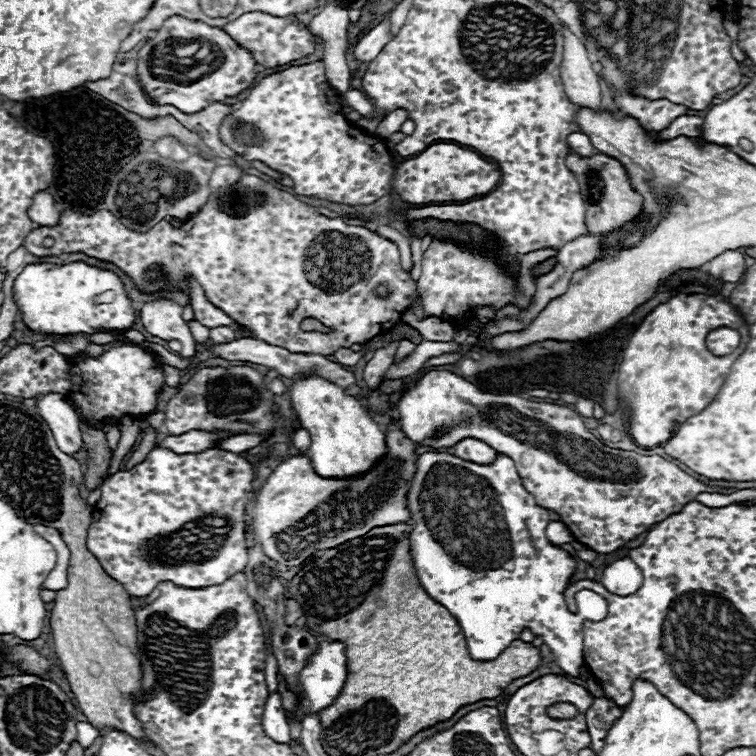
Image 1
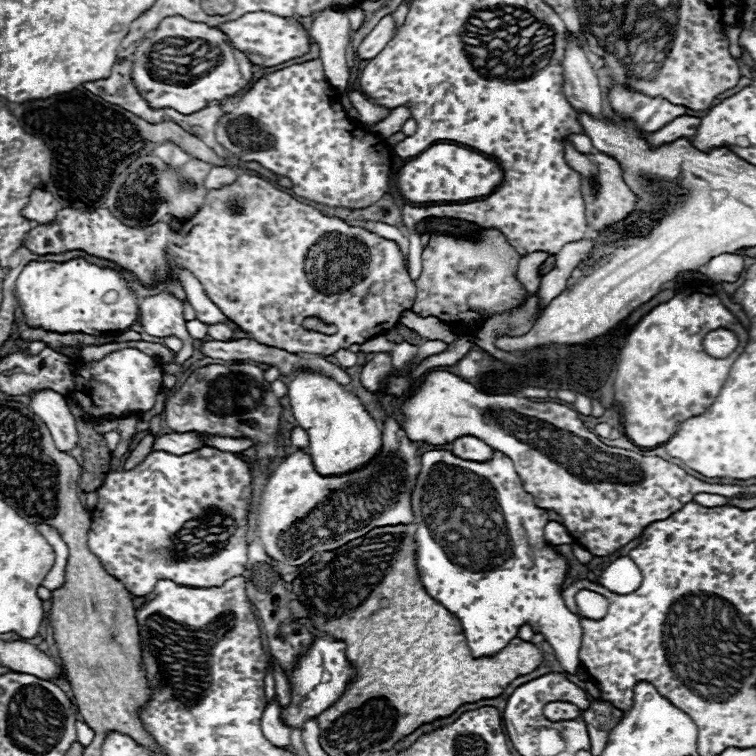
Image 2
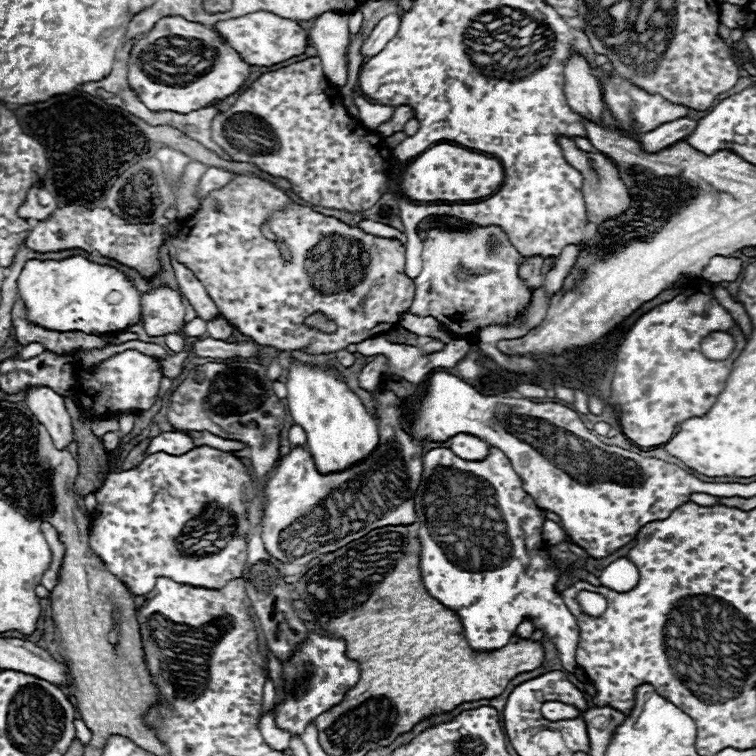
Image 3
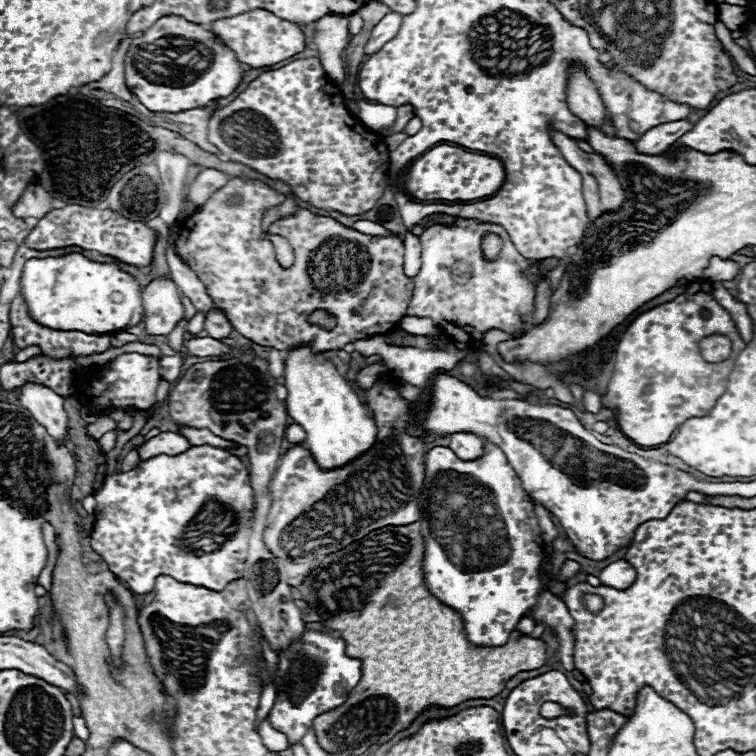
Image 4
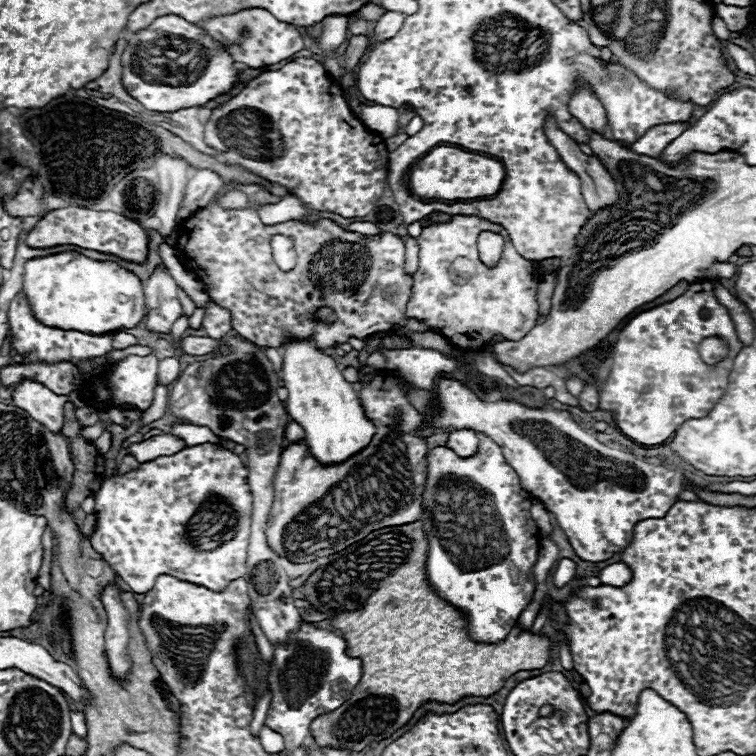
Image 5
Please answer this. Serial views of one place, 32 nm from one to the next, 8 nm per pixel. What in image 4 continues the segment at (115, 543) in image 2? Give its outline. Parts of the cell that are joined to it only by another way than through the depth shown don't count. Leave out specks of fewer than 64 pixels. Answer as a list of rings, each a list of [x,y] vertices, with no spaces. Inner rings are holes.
[[[204,444],[176,456],[154,456],[130,472],[108,476],[94,498],[96,522],[90,532],[92,550],[102,556],[130,592],[148,594],[160,574],[210,590],[222,590],[228,582],[244,576],[254,492],[246,466],[228,450]]]

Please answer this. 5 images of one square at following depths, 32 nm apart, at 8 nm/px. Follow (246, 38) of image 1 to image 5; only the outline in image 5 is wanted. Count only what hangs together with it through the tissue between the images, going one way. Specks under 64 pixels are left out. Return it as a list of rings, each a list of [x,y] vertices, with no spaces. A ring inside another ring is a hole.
[[[246,8],[246,10],[234,12],[234,14],[226,14],[226,16],[214,16],[210,20],[200,22],[198,26],[212,40],[220,42],[222,48],[232,56],[234,62],[240,62],[254,70],[262,68],[262,66],[278,64],[304,48],[302,34],[294,26],[290,26],[286,22],[278,22],[270,12],[266,12],[262,8]]]

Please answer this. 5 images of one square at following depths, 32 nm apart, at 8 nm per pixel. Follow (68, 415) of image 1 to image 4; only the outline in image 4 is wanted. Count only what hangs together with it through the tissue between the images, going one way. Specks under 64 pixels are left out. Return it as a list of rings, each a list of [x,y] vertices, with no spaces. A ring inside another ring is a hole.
[[[26,382],[18,390],[18,404],[26,408],[34,420],[38,420],[46,430],[60,440],[68,440],[66,426],[68,426],[68,416],[64,410],[64,396],[52,392],[46,386]]]

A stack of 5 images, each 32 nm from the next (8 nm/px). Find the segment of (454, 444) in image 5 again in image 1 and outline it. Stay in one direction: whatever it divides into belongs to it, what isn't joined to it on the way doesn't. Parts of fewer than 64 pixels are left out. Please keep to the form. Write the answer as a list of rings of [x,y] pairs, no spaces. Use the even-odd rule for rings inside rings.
[[[464,438],[454,446],[454,456],[478,464],[490,464],[496,458],[496,450],[490,448],[486,442],[476,438]]]

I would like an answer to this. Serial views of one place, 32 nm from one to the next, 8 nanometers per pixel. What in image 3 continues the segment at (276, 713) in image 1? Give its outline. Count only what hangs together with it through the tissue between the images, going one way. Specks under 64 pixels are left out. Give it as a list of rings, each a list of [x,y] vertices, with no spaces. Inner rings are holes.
[[[270,710],[270,712],[260,720],[258,728],[260,728],[260,734],[262,734],[264,742],[266,742],[272,750],[286,750],[286,748],[288,748],[290,734],[288,734],[288,732],[284,732],[284,730],[278,730],[278,728],[276,728],[272,710]]]

